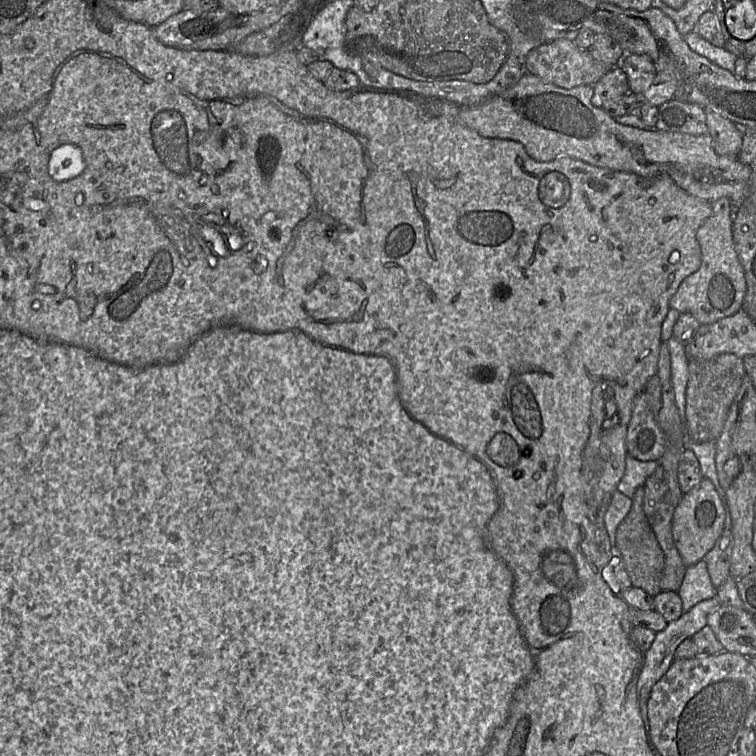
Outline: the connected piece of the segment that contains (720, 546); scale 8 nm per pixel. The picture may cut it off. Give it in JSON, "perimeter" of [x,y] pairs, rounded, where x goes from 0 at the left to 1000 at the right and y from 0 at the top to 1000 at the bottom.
{"perimeter":[[[958,700],[931,742],[943,775],[950,779],[966,762],[970,710],[966,700]]]}

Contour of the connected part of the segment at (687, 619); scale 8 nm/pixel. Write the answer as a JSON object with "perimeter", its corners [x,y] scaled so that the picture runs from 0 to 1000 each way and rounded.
{"perimeter":[[[948,790],[931,794],[921,799],[911,808],[905,810],[896,820],[885,823],[880,832],[868,837],[868,843],[860,857],[852,864],[852,874],[843,902],[843,922],[852,962],[857,971],[857,926],[862,909],[877,896],[884,888],[886,880],[892,874],[892,866],[898,852],[909,844],[917,843],[923,835],[935,827],[937,813],[951,804],[954,798]]]}

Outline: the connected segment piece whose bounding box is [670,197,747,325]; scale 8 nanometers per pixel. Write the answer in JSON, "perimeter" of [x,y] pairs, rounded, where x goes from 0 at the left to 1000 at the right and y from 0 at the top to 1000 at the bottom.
{"perimeter":[[[955,261],[942,269],[940,286],[925,300],[921,315],[929,336],[926,354],[907,366],[886,396],[886,407],[914,415],[927,430],[942,429],[981,409],[988,386],[985,358],[970,316],[971,272]]]}

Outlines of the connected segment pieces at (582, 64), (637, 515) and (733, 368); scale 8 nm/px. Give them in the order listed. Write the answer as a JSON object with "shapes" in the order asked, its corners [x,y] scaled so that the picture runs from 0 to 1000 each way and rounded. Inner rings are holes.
{"shapes":[[[[738,52],[704,65],[694,79],[696,97],[716,103],[720,108],[755,118],[769,112],[786,112],[808,90],[788,81],[776,65],[765,63],[758,54]]],[[[852,644],[841,647],[836,669],[815,702],[819,728],[836,776],[847,778],[862,790],[874,783],[873,766],[878,753],[878,733],[851,673]]],[[[968,467],[939,475],[910,474],[911,503],[907,515],[907,571],[921,586],[947,585],[966,538],[987,496],[984,478]]]]}

